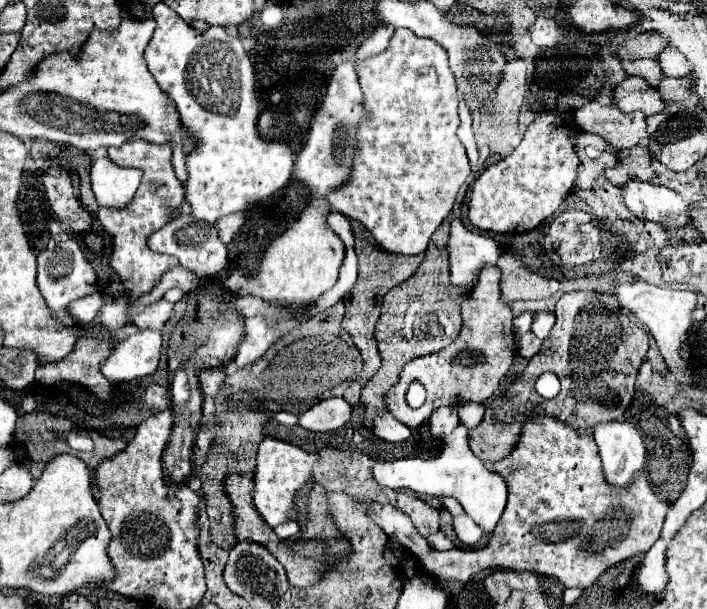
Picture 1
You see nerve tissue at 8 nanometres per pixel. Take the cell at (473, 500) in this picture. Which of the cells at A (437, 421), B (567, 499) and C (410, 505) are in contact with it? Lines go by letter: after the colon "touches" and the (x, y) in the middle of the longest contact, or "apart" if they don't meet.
A: touches (451, 433)
B: touches (507, 496)
C: touches (409, 491)

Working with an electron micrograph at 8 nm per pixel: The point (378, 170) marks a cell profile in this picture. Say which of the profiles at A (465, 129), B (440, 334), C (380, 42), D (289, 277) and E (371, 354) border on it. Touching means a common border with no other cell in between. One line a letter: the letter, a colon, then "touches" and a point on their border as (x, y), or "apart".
A: touches (457, 135)
B: touches (437, 228)
C: touches (378, 52)
D: touches (329, 203)
E: touches (398, 253)

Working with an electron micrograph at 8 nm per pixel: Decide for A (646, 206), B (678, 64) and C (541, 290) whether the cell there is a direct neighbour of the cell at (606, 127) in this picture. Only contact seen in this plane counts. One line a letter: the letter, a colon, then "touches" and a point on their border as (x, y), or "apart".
A: apart
B: apart
C: apart

